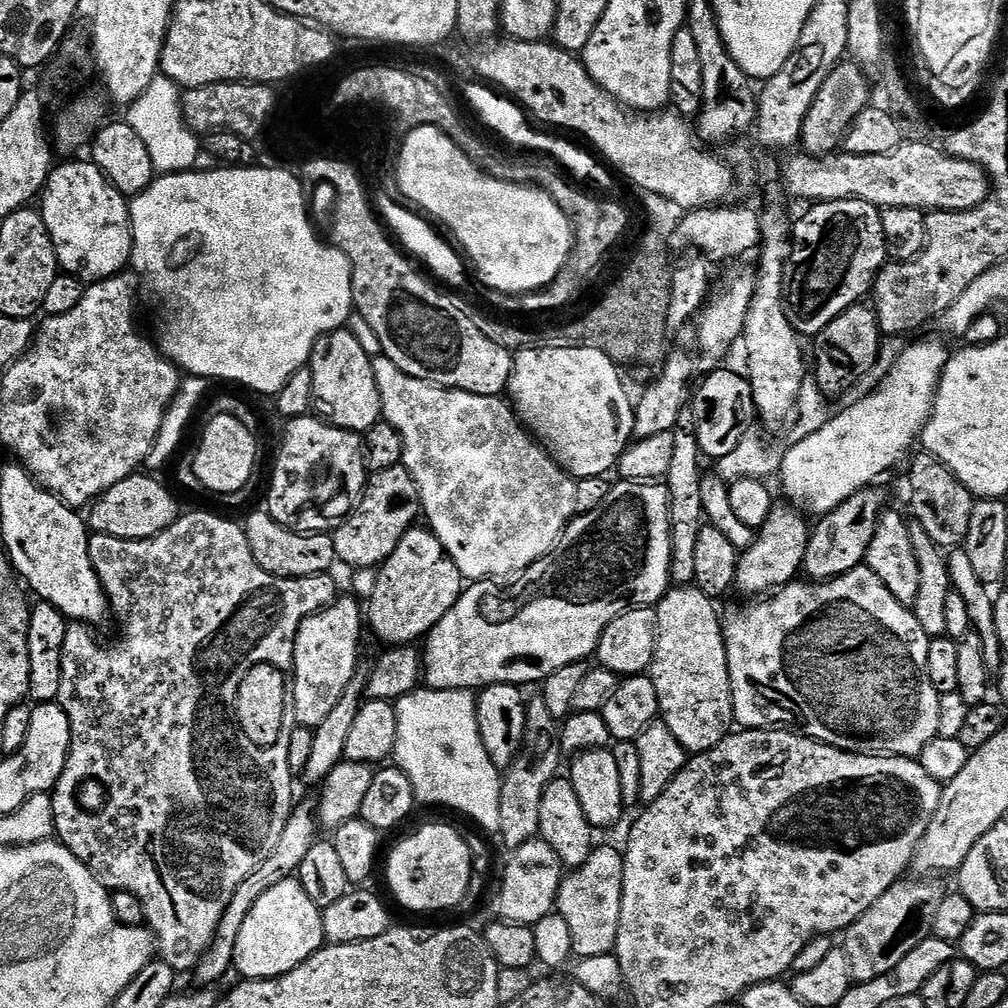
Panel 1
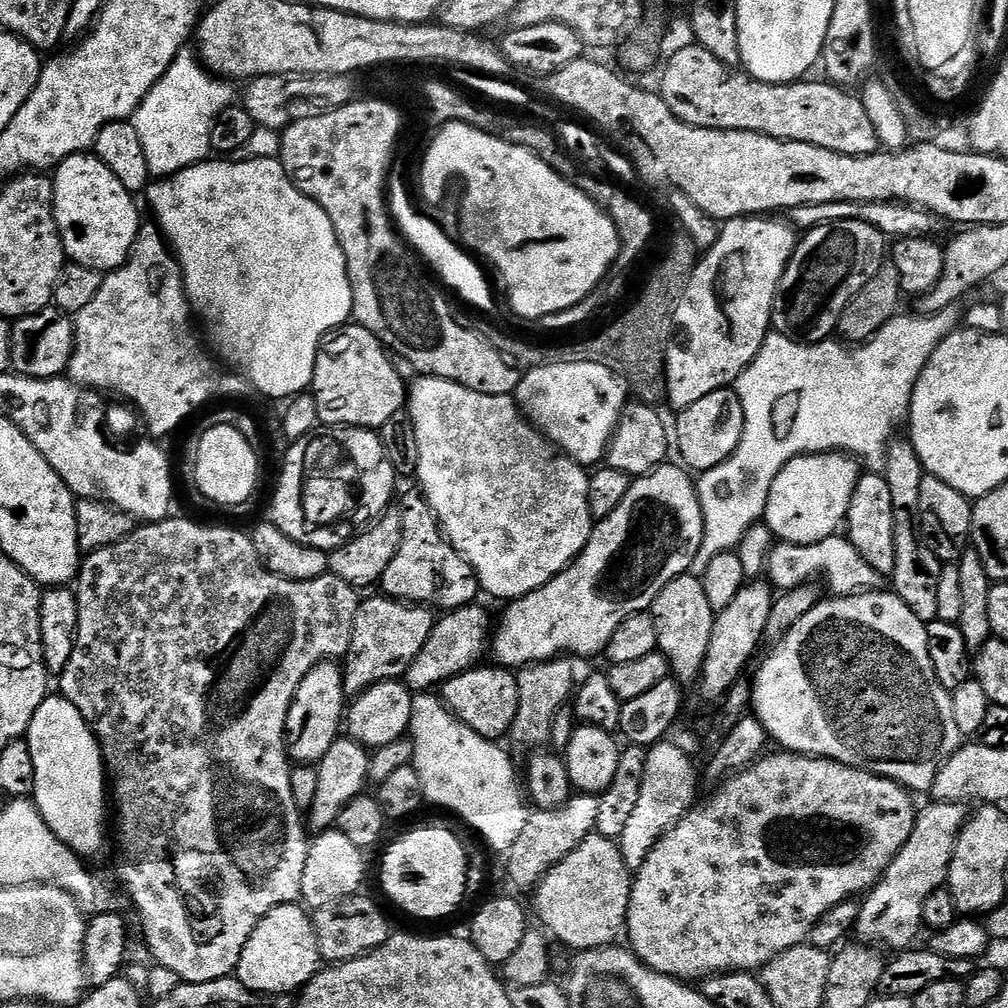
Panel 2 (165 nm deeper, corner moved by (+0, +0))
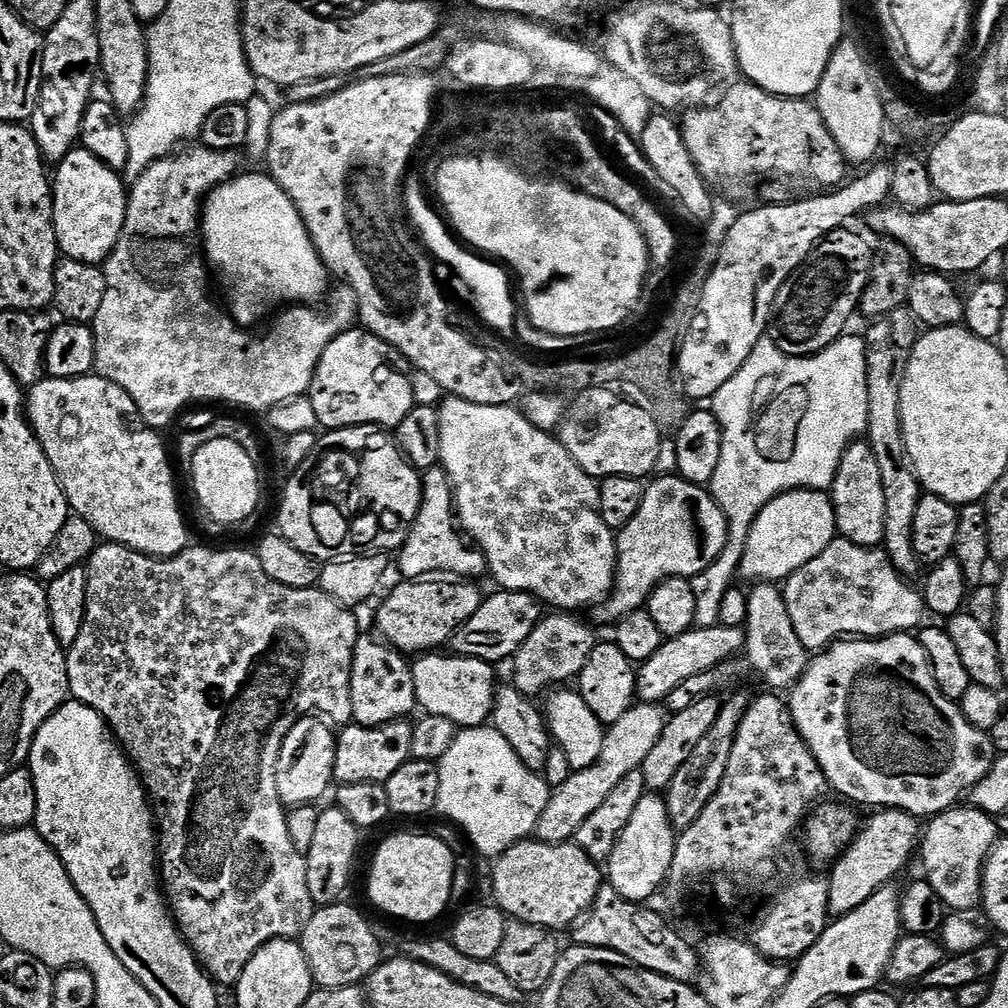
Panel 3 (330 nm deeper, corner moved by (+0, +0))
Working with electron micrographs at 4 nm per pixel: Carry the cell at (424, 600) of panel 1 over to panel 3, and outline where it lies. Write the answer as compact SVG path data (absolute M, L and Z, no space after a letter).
M442 466L429 468L423 473L423 492L421 506L414 518L408 537L398 549L400 556L400 576L405 580L423 580L437 574L451 574L473 582L479 576L489 575L488 563L480 549L473 546L462 535L458 527L456 502L452 495L452 483L448 480L446 470Z

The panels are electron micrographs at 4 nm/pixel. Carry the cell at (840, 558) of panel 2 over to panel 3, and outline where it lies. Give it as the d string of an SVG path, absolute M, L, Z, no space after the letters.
M837 538L826 546L826 550L822 550L822 554L818 554L818 558L806 562L802 570L783 581L782 591L786 610L790 610L790 622L794 622L798 638L802 638L802 646L815 654L845 638L893 636L895 632L911 633L919 629L925 623L926 609L923 595L912 587L898 574L898 570L894 570L887 552L880 548L863 548L849 540Z

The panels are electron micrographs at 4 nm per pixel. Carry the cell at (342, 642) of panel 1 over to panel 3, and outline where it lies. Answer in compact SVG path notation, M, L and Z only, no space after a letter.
M316 714L301 716L286 734L278 758L278 794L286 806L315 805L320 795L334 784L334 754L337 733L333 725Z

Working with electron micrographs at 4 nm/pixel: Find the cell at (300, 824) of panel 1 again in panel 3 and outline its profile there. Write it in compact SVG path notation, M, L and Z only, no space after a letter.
M395 720L392 724L383 724L377 728L364 728L352 722L339 729L334 754L334 780L337 785L354 782L374 782L383 784L390 774L398 770L408 760L413 759L413 725L404 720Z

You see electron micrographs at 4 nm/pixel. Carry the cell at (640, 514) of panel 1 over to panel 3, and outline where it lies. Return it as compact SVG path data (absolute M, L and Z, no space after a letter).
M678 474L671 475L657 475L651 481L653 484L649 483L645 487L638 514L634 514L634 518L630 518L628 525L619 529L616 536L616 582L612 585L612 593L608 595L608 599L601 600L594 608L597 618L608 626L615 625L616 621L626 618L626 614L641 611L647 605L653 590L662 581L691 578L709 568L726 546L728 519L716 505L711 491L707 487L682 479Z

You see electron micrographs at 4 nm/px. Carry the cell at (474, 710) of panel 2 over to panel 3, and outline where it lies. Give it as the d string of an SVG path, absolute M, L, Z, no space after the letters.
M433 650L417 655L411 661L417 705L421 709L424 708L423 711L429 716L450 718L457 729L485 727L496 709L497 669L491 663L477 657L440 655L444 654Z

